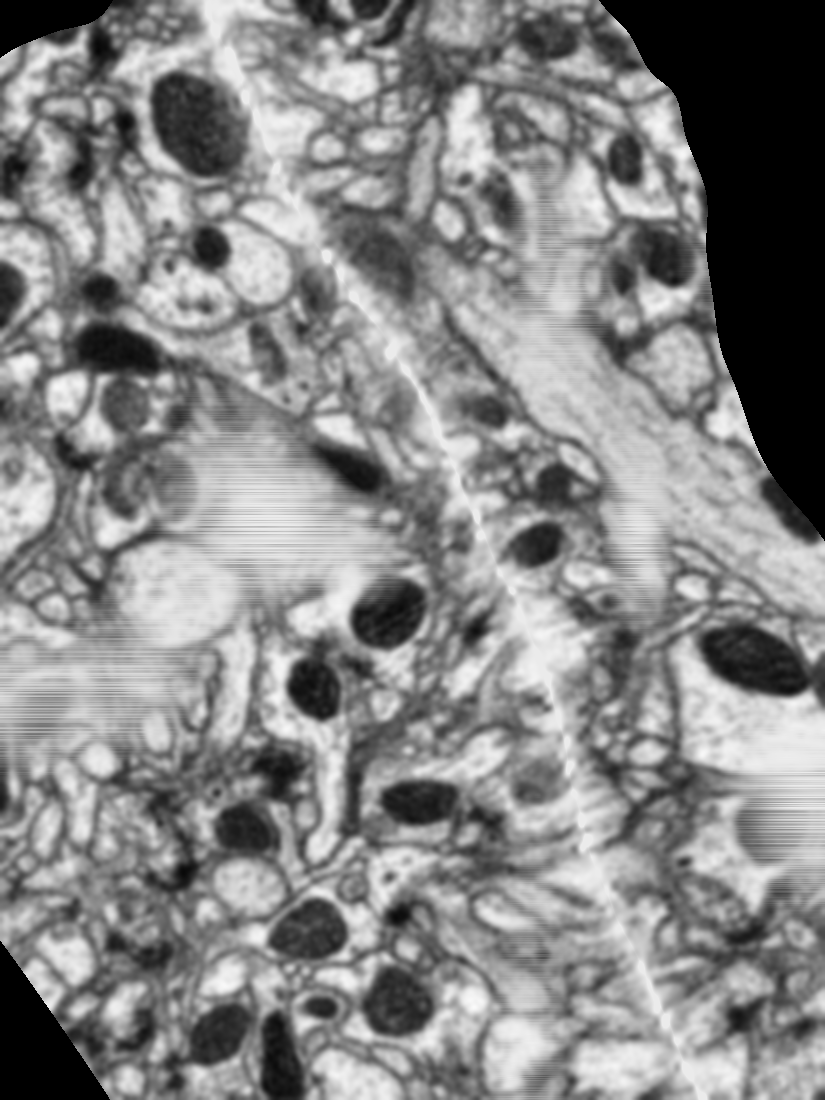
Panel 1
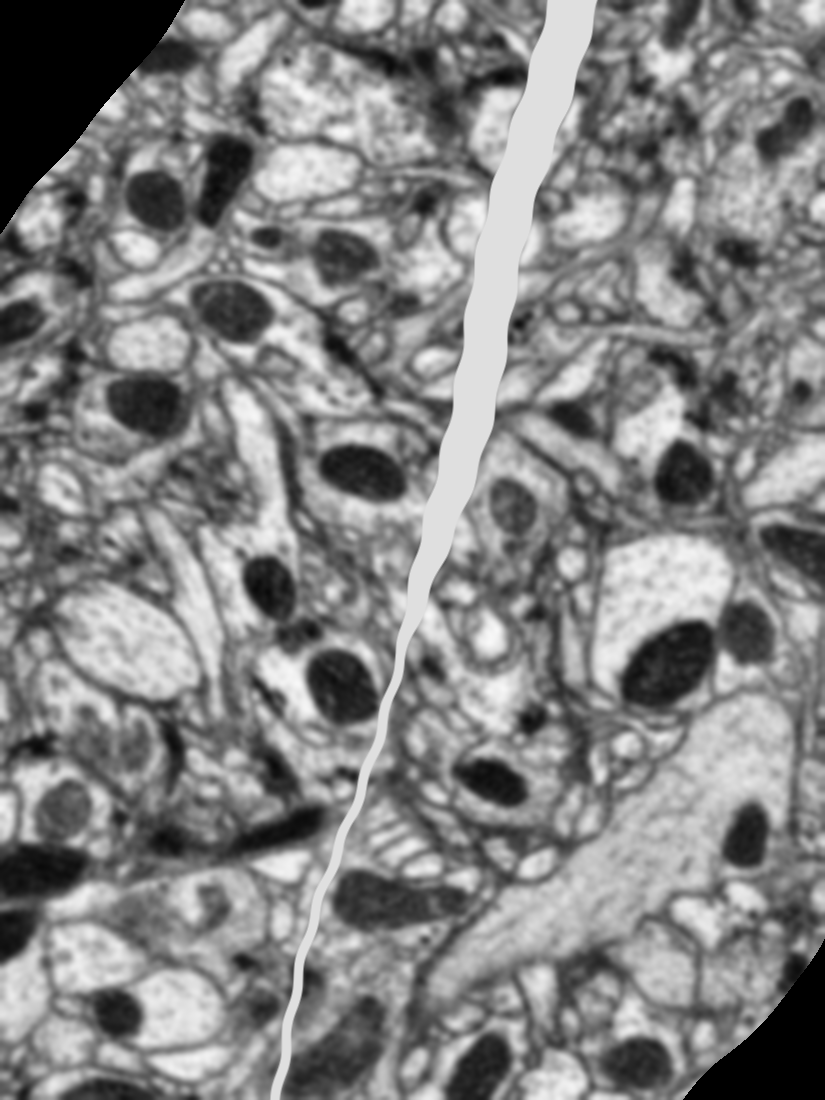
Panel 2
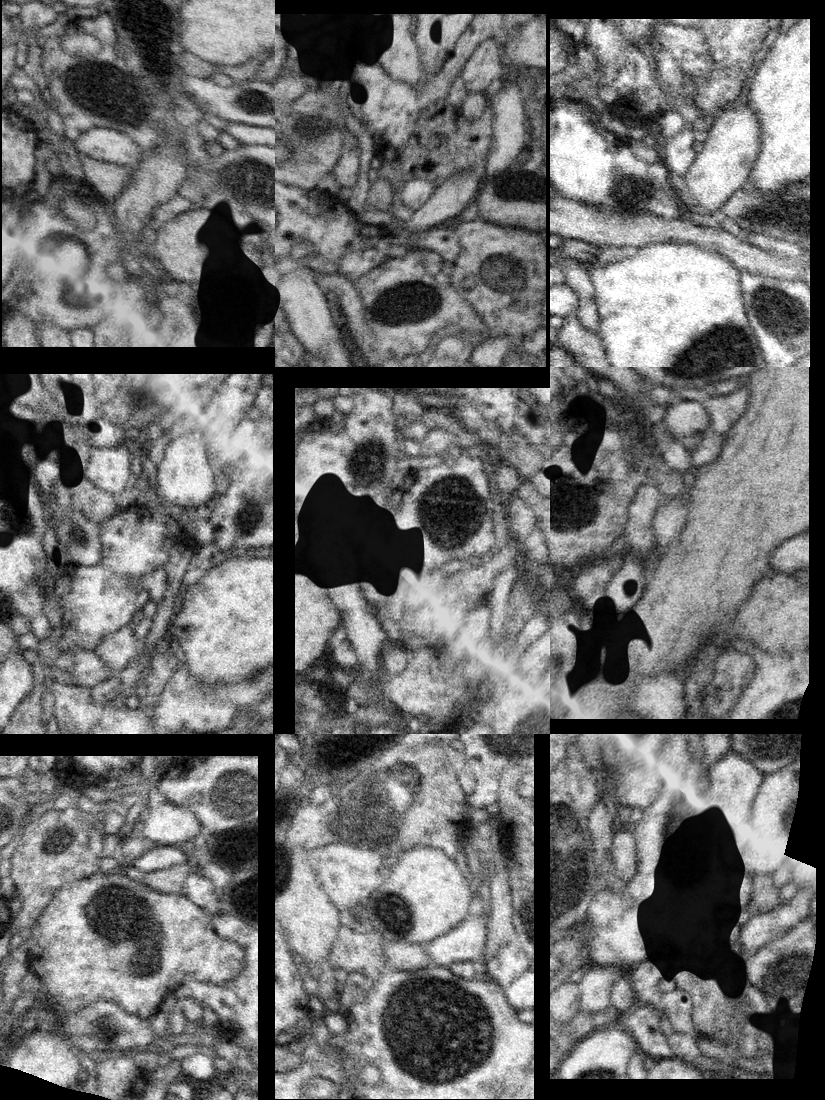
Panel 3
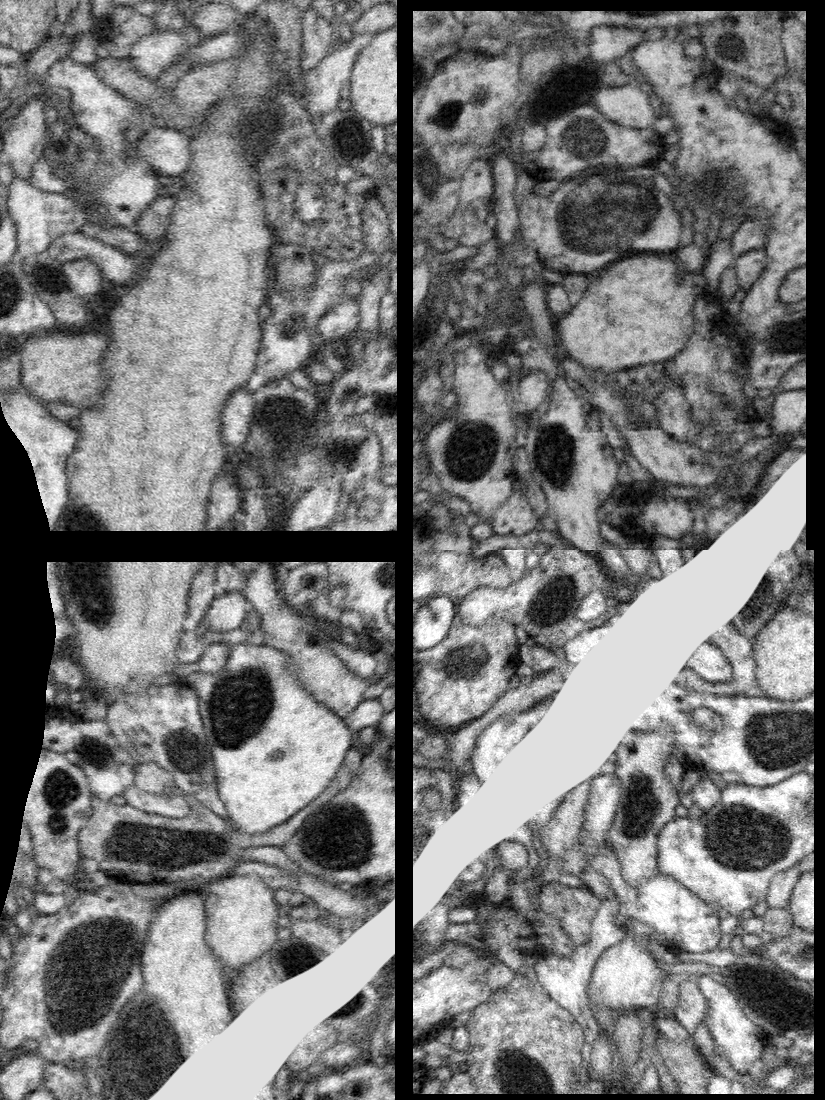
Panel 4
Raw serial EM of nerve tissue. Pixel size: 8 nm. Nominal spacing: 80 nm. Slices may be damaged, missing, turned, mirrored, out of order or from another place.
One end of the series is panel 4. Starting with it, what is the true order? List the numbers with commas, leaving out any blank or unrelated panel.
4, 1, 2, 3

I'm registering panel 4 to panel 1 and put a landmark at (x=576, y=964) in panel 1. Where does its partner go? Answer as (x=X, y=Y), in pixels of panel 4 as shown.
(x=590, y=865)

